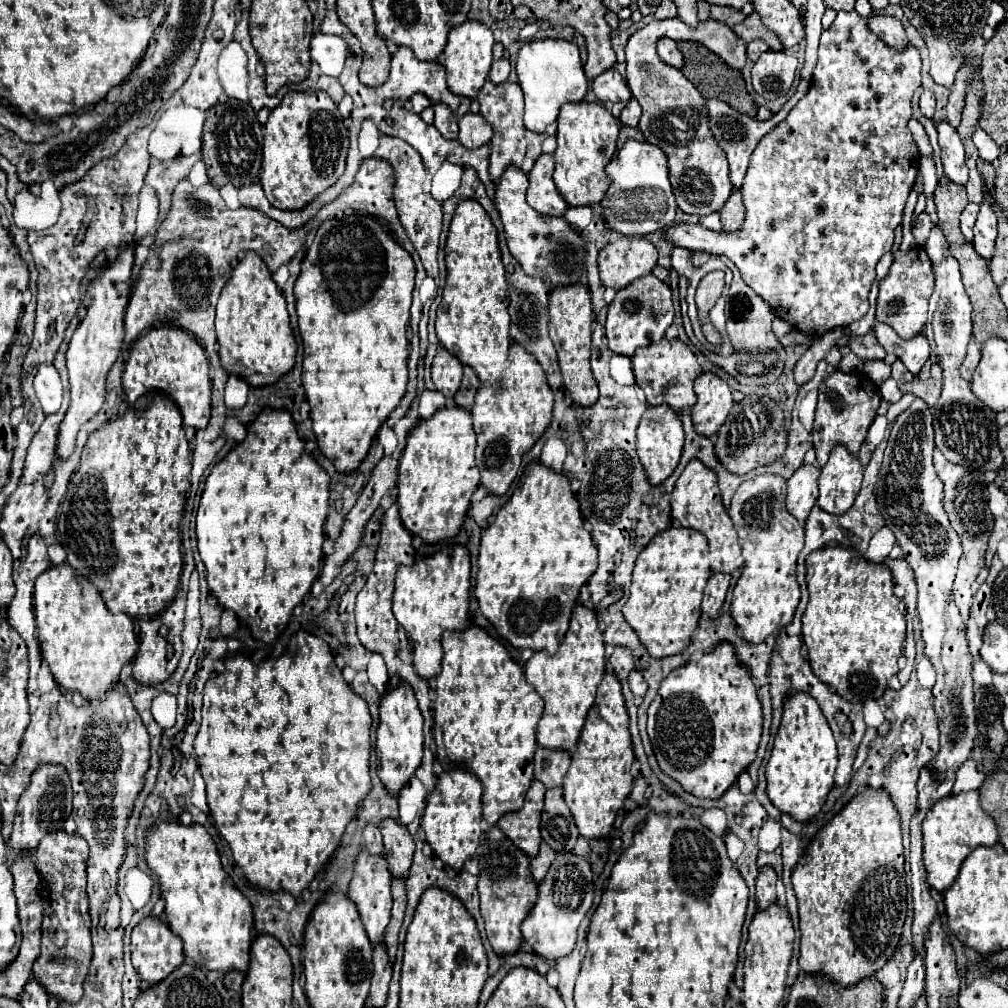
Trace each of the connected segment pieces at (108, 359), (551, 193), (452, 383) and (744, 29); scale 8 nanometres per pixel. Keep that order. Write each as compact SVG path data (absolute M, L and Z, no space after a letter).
M125 246L121 250L119 258L115 262L107 264L101 270L101 276L95 278L89 286L91 302L87 308L87 316L77 326L77 330L69 342L69 350L67 350L71 404L69 404L69 410L67 410L67 414L59 426L59 434L57 434L55 454L61 460L67 460L73 454L79 428L87 420L91 420L99 412L101 404L105 402L105 378L117 360L117 354L119 354L121 342L123 342L123 332L125 332L123 316L125 316L127 302L129 302L131 268L133 268L133 248Z
M543 154L537 158L533 170L529 172L527 202L541 214L563 216L569 206L553 184L553 170L555 170L553 154Z
M439 348L431 366L431 378L435 388L445 398L453 398L461 386L461 376L463 376L463 366L445 348Z
M753 12L751 16L747 16L747 20L743 22L743 24L739 24L739 28L733 28L735 30L735 34L743 40L743 42L753 42L753 40L757 40L757 38L761 38L761 40L765 40L767 42L767 46L771 48L771 50L783 50L783 44L781 44L781 40L771 32L771 30L767 30L765 26L763 26L763 22L759 20L759 14L757 12Z

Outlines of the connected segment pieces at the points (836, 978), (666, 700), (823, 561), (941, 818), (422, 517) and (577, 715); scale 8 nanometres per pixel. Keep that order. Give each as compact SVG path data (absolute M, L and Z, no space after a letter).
M865 788L865 792L857 794L811 840L811 844L807 846L805 854L793 870L791 882L799 900L799 966L803 974L821 974L833 980L835 984L855 986L863 978L869 978L877 970L881 970L899 946L907 910L901 822L887 792Z
M719 644L715 652L703 654L697 662L687 662L683 668L677 668L663 680L657 696L649 706L647 734L653 744L655 758L663 774L677 780L685 792L697 798L717 800L723 792L735 784L741 772L749 768L749 764L757 756L759 740L763 730L763 712L761 702L757 698L757 688L747 668L743 668L735 656L731 656L731 648L727 644Z
M821 548L807 556L807 586L809 604L803 616L803 642L809 650L809 664L839 696L849 702L877 700L887 690L887 680L899 672L897 660L905 642L905 618L899 598L893 596L893 578L885 564L867 562L853 548Z
M977 790L951 794L933 804L923 820L923 862L927 868L929 886L937 892L945 892L957 878L959 868L969 852L979 846L993 846L997 840L999 830L993 818L981 808Z
M441 408L429 420L421 420L399 460L399 516L403 526L423 540L437 544L453 538L471 504L471 496L479 486L479 470L475 466L475 430L471 414L465 408Z
M581 604L573 608L569 632L555 656L535 652L525 664L525 678L537 690L545 702L543 718L537 728L537 742L551 750L571 750L581 734L585 716L593 706L597 686L605 674L605 644L603 634L597 626L597 614Z

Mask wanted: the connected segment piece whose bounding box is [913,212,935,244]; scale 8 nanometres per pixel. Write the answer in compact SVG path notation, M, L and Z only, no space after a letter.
M923 212L917 217L917 224L913 226L913 234L915 234L915 240L917 244L923 244L923 236L929 236L931 228L933 228L933 220L929 218L927 212Z

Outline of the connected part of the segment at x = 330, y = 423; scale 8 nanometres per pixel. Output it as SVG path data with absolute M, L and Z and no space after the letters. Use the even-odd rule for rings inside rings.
M351 214L345 216L343 220L329 220L325 222L315 238L311 248L307 250L303 264L301 264L301 274L295 282L295 296L297 296L297 314L299 314L299 332L303 338L303 388L307 402L311 406L311 424L313 432L317 436L319 450L333 462L337 472L355 472L361 464L361 460L367 456L371 442L375 440L381 424L389 418L389 414L395 410L399 400L405 394L407 388L407 356L409 356L409 340L407 340L407 328L409 328L409 308L411 308L411 292L413 292L413 278L415 278L415 266L395 238L379 224L379 220L371 220L371 216L363 214Z

